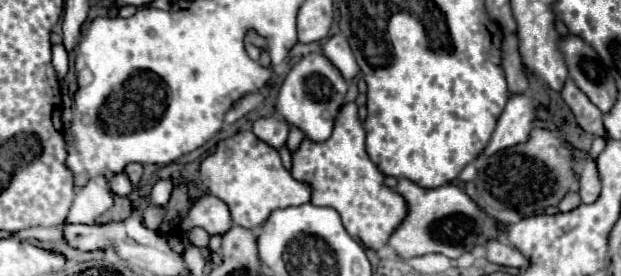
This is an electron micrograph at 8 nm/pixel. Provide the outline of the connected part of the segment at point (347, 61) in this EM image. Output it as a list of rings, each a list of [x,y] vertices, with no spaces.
[[[336,34],[336,36],[328,38],[322,52],[324,52],[324,56],[328,56],[332,60],[332,64],[336,64],[336,68],[342,72],[342,76],[346,80],[352,80],[358,74],[356,58],[354,58],[344,34]]]

